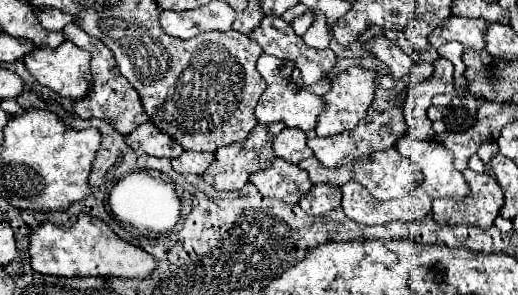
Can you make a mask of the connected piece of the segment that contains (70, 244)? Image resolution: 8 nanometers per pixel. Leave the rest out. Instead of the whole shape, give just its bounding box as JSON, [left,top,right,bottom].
[28,214,156,278]

